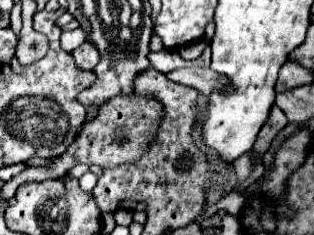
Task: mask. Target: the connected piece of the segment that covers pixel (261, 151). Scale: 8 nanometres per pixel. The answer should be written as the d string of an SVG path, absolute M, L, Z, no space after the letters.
M275 105L275 107L271 109L269 119L267 119L267 123L263 125L263 129L261 129L261 133L259 133L257 141L255 141L255 145L253 145L253 149L255 149L257 155L259 155L259 161L261 161L261 157L265 155L265 151L269 149L273 137L275 137L285 125L287 125L287 117L285 117L285 113L283 113L281 109L277 109L277 105Z

